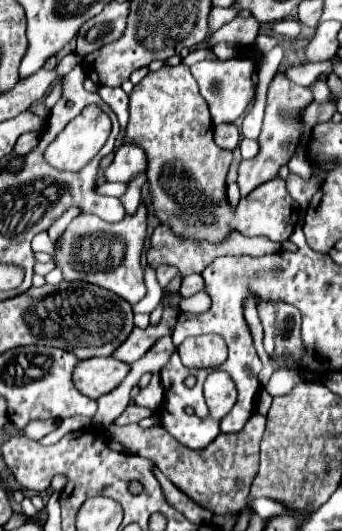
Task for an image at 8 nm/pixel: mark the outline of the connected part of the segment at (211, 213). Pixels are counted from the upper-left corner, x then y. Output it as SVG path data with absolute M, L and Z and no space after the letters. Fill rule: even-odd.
M180 63L174 67L164 67L160 71L150 71L130 93L130 121L126 129L126 143L138 143L144 147L148 155L148 177L150 177L150 197L154 215L162 225L168 225L174 235L190 241L210 241L222 243L234 231L254 237L266 235L272 241L286 241L294 231L300 215L300 207L286 191L286 181L276 177L260 185L246 197L238 201L236 207L230 205L226 195L226 173L230 167L232 153L220 149L212 137L212 119L208 113L208 105L200 95L199 87L190 73L189 67Z

